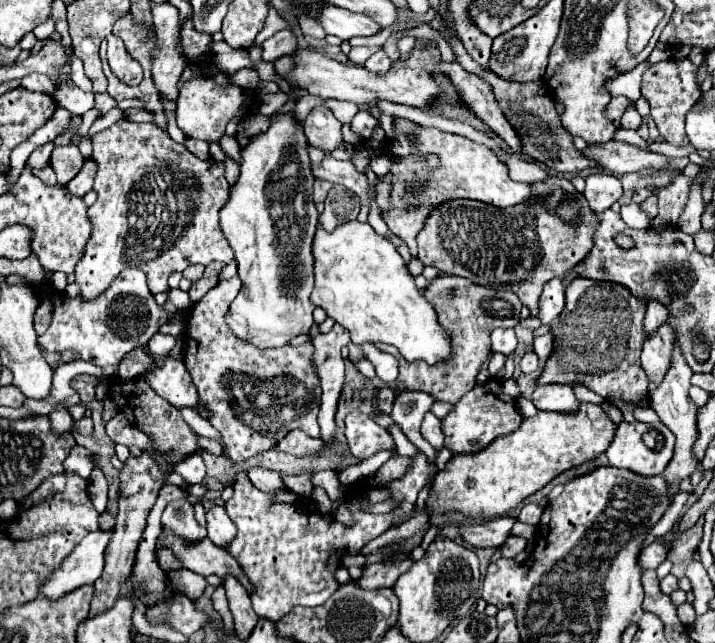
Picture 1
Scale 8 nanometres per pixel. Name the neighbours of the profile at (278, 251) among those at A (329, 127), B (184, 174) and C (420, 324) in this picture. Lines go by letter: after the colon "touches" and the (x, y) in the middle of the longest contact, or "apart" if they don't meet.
A: touches (305, 134)
B: touches (221, 229)
C: touches (312, 267)

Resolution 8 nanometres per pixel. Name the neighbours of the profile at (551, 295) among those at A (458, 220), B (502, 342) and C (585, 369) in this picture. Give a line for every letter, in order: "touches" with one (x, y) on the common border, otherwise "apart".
A: touches (542, 290)
B: apart
C: touches (562, 306)

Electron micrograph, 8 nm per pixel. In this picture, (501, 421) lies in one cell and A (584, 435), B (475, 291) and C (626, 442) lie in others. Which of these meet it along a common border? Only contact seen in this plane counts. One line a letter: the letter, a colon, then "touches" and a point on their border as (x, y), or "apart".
A: touches (491, 441)
B: touches (464, 394)
C: apart

